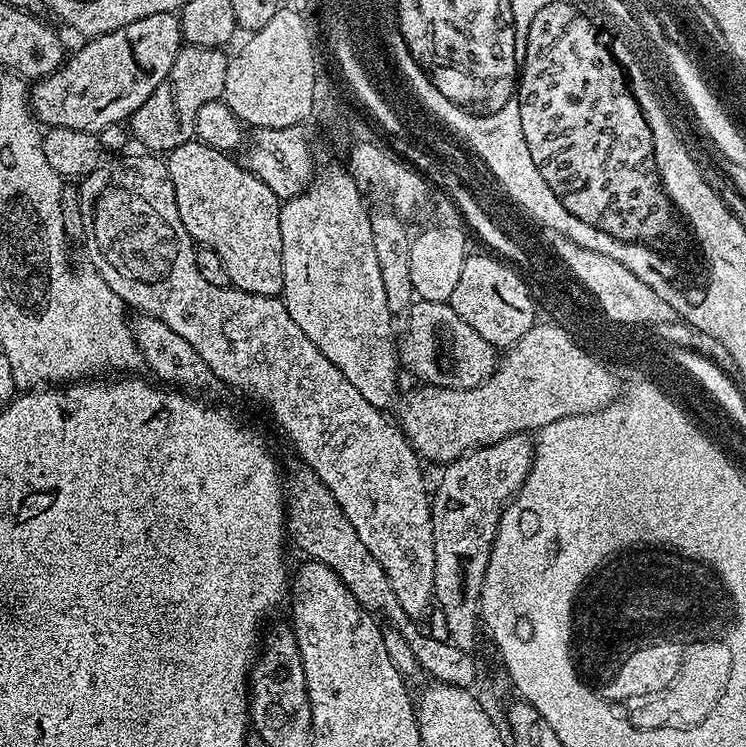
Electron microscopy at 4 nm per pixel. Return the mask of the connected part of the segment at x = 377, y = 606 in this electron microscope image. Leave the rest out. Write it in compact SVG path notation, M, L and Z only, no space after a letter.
M296 462L286 472L286 532L296 539L296 544L306 554L305 557L321 561L345 582L347 589L354 594L360 605L373 614L383 616L387 625L398 630L406 638L414 658L418 658L421 673L441 684L453 684L459 688L471 689L478 680L478 670L472 661L473 655L458 650L451 642L436 642L426 635L419 623L412 619L404 609L388 582L388 578L378 560L372 556L360 539L356 529L349 522L330 490L315 476L308 465Z

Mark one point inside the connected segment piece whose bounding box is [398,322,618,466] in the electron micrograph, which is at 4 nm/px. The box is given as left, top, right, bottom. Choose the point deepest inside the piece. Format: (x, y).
(546, 376)

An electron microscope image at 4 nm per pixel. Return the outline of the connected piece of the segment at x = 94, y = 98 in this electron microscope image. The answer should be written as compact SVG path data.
M176 12L150 14L91 39L73 56L71 53L57 72L31 85L30 107L41 125L97 134L115 124L123 125L170 74L182 47L180 17Z

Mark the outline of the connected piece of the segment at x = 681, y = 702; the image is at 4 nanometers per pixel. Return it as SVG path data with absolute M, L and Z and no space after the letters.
M700 644L690 648L686 654L686 662L682 666L684 672L680 672L682 678L674 684L674 692L668 692L650 706L636 706L632 710L634 726L638 729L658 729L687 728L694 724L692 718L696 718L698 712L702 716L714 702L718 690L722 688L728 674L728 664L730 664L728 650L720 644Z

